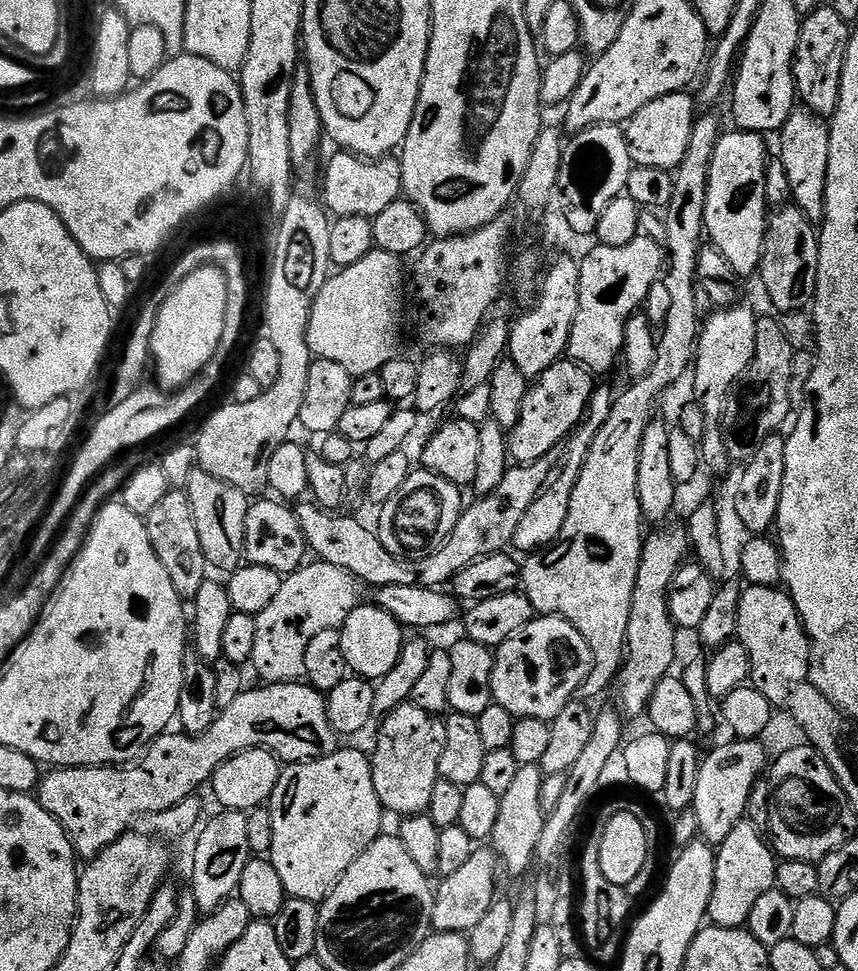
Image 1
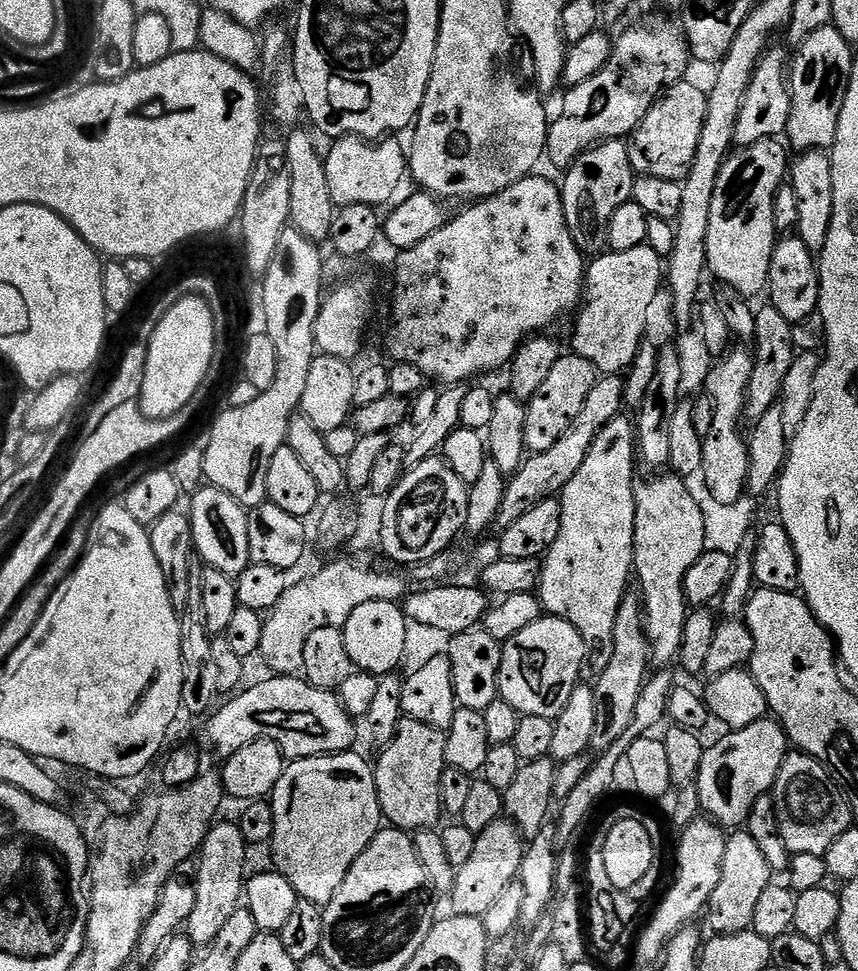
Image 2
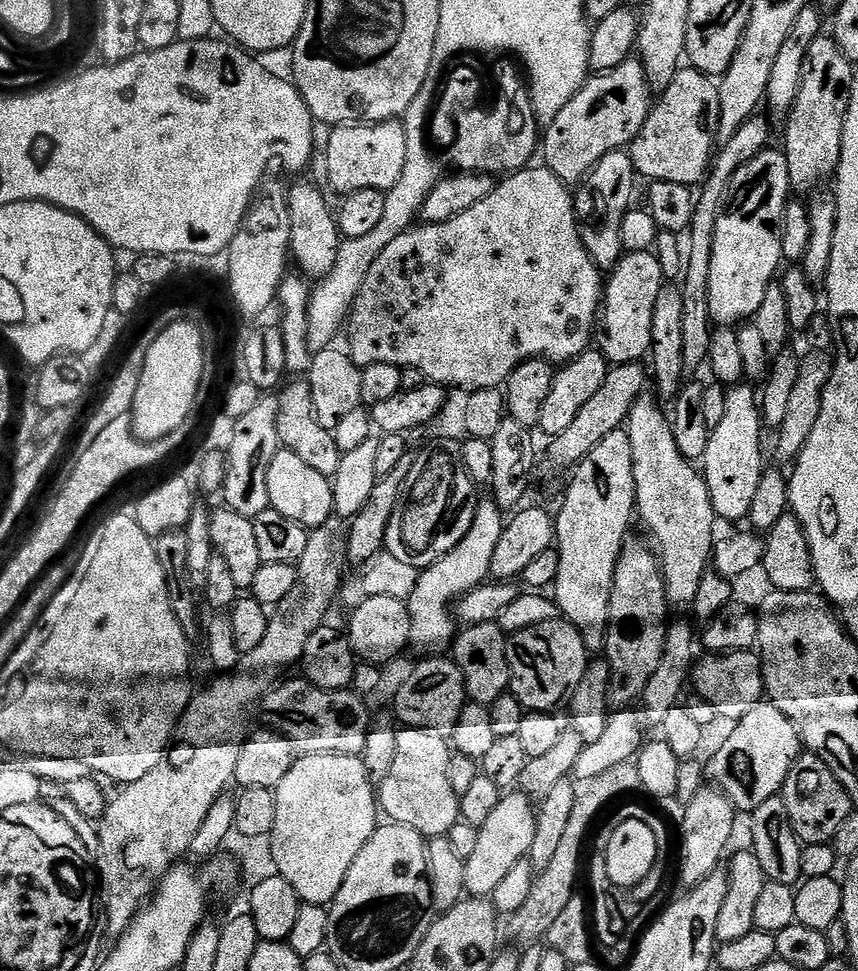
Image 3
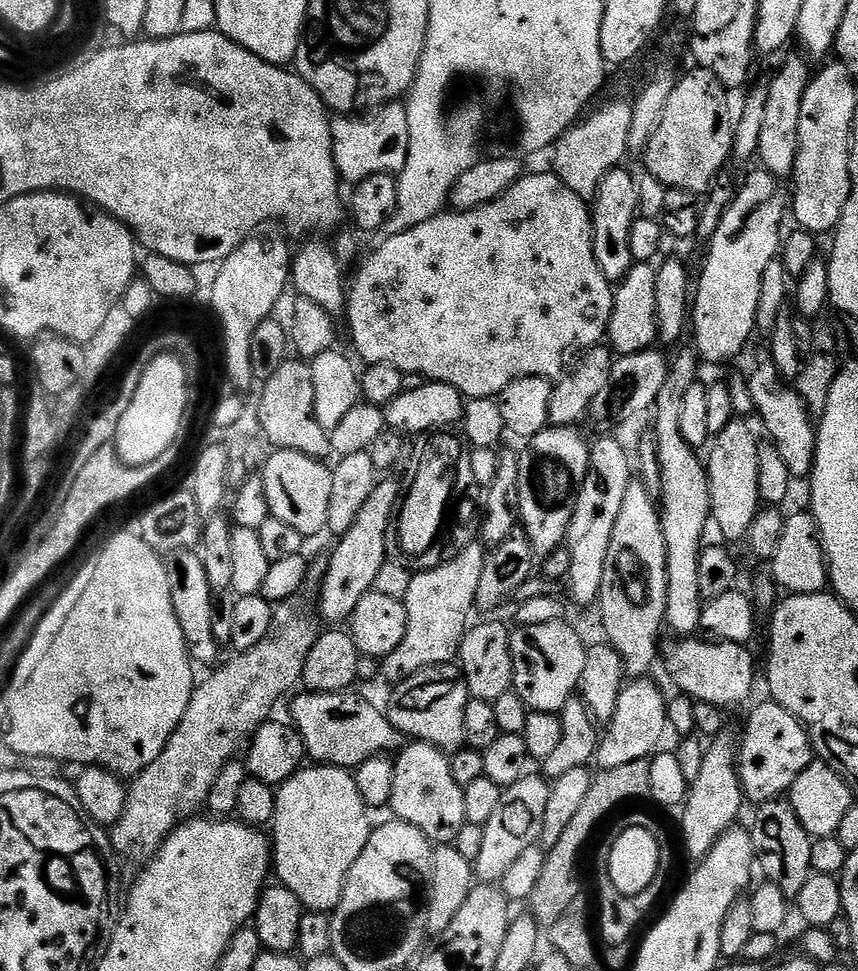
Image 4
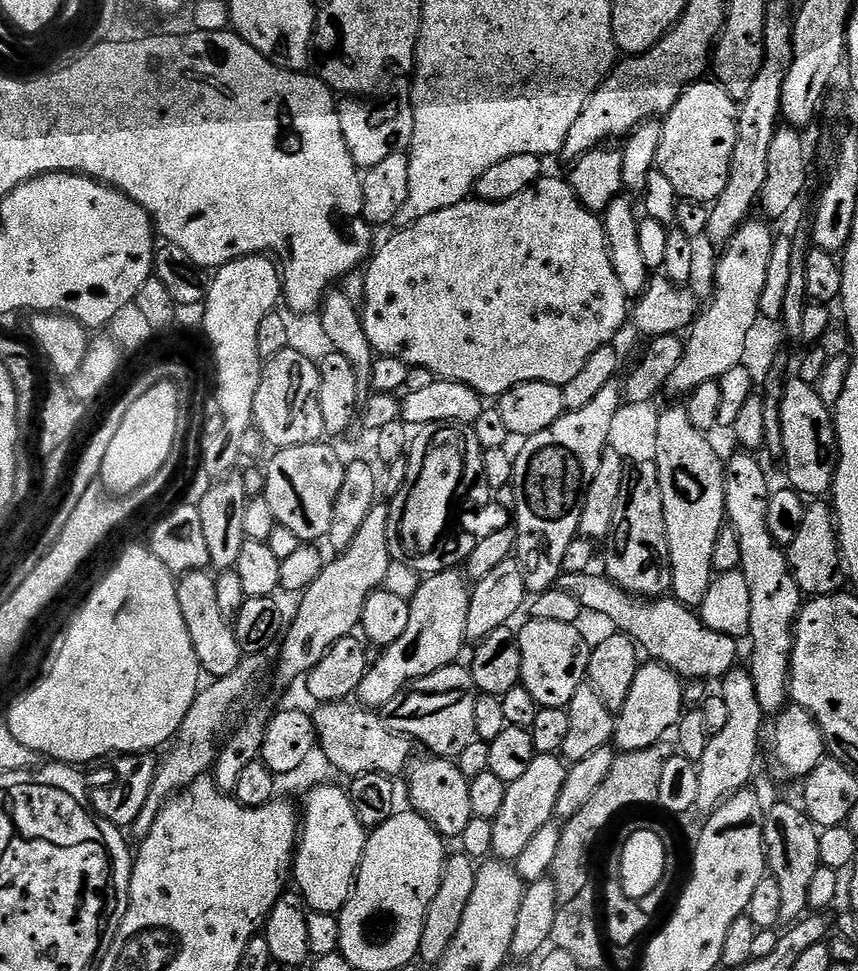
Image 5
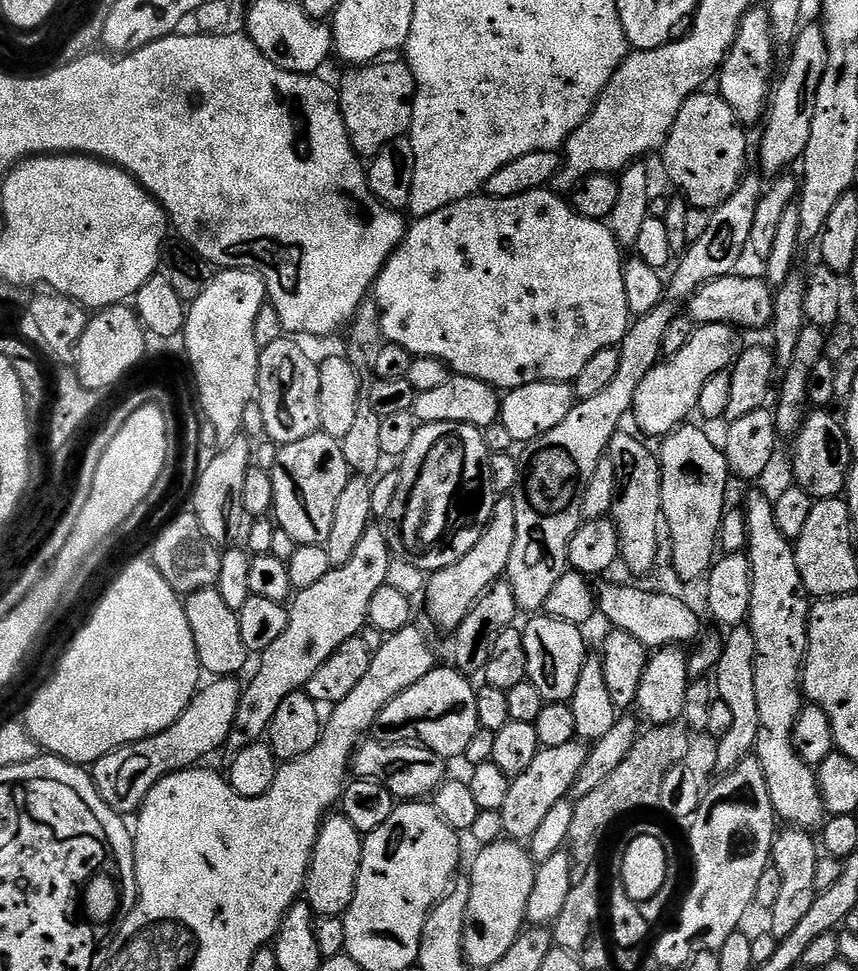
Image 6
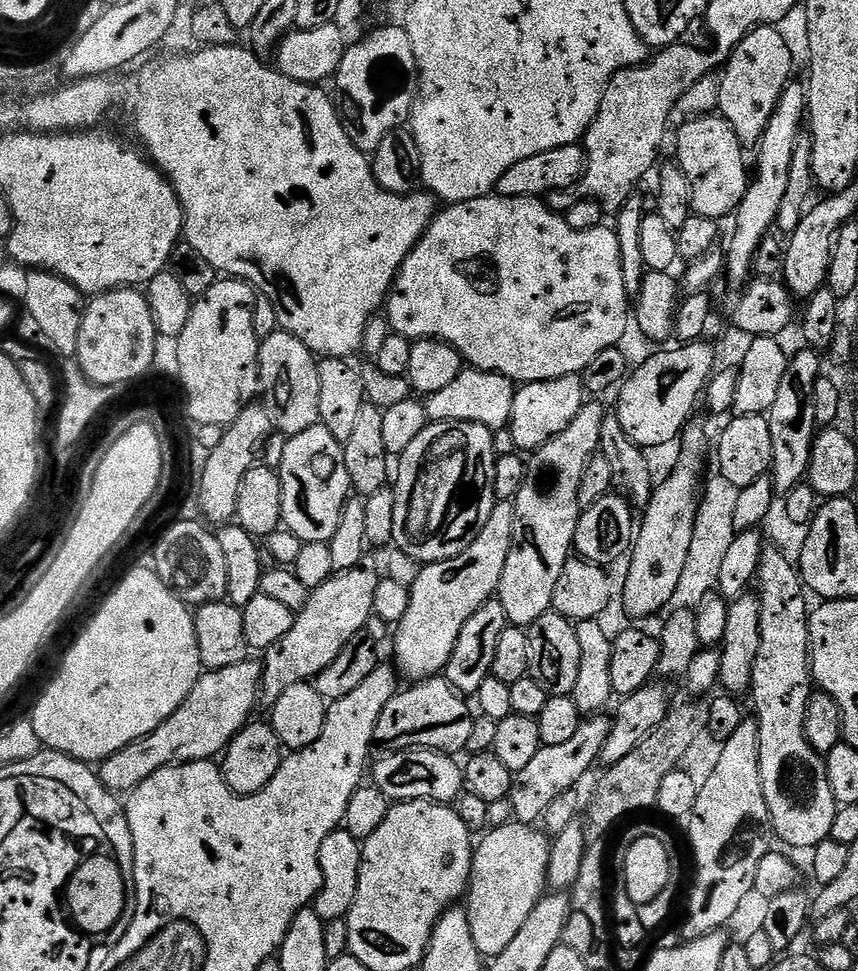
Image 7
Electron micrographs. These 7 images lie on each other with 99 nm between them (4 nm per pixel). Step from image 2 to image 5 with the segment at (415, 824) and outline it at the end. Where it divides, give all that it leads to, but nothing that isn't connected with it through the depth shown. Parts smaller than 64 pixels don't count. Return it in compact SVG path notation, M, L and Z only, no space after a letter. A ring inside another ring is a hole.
M452 758L413 759L406 769L408 776L408 800L411 811L417 812L440 836L458 838L471 822L470 786L462 770Z

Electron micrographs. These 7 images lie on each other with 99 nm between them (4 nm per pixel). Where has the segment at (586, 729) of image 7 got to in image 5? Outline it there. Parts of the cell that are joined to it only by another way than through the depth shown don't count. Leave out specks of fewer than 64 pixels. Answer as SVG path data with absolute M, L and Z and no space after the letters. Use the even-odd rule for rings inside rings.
M537 754L534 762L530 762L526 774L518 778L518 782L508 785L506 798L502 801L502 810L492 819L494 826L494 844L492 856L505 862L514 862L530 838L542 830L542 826L553 823L556 814L558 794L562 794L562 782L566 782L569 765L559 755L541 756Z

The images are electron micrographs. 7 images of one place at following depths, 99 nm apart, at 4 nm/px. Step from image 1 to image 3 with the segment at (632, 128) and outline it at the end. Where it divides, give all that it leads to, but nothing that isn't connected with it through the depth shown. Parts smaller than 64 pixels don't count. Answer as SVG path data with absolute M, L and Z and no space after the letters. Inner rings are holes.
M691 66L681 67L680 71L666 86L664 92L659 93L657 102L649 111L642 130L632 139L630 155L632 164L645 181L651 182L678 182L696 186L707 176L709 167L714 159L714 145L718 140L720 127L720 89L709 77L702 75L697 68Z

